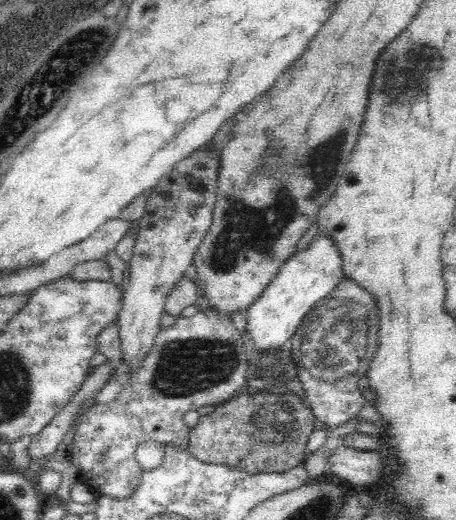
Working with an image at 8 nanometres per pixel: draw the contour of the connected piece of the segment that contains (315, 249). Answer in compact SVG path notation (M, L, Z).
M318 234L307 249L288 258L263 294L246 310L248 324L245 334L254 340L255 350L280 348L296 332L316 302L327 297L344 276L340 253L327 234Z

